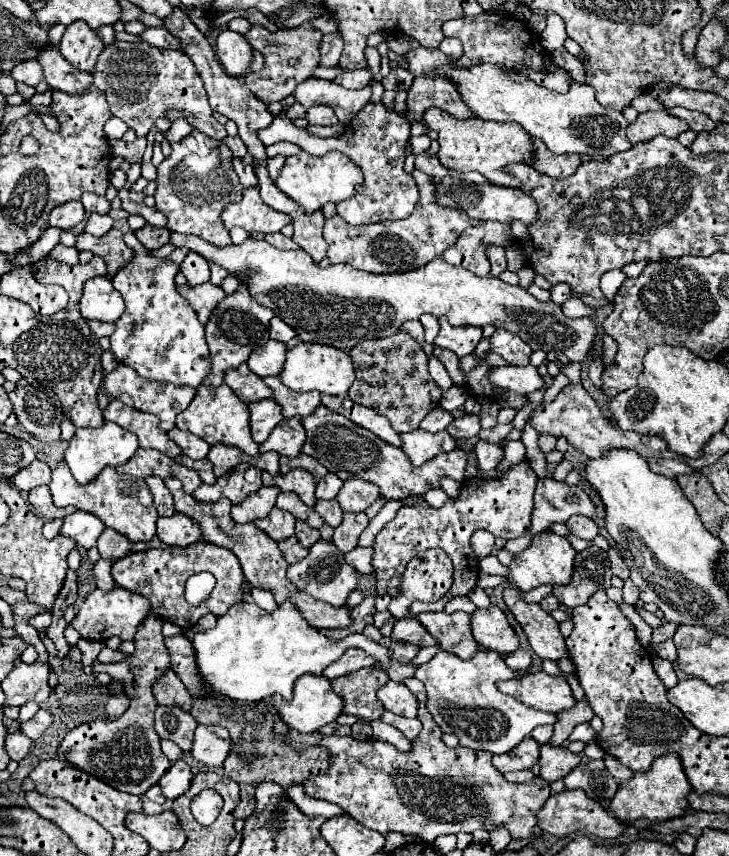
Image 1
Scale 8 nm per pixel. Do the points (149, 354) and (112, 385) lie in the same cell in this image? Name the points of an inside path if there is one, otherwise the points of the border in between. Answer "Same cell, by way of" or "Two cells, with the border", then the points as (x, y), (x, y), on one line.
Two cells, with the border (119, 362), (124, 363), (129, 367), (132, 367), (140, 375), (140, 378), (154, 379), (154, 382), (174, 383), (176, 386), (189, 386), (197, 388)

